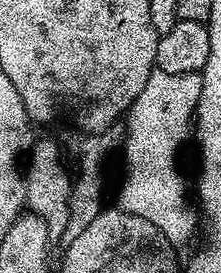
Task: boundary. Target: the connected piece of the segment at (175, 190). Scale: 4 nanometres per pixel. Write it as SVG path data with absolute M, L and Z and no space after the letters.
M155 68L124 118L126 171L118 190L117 209L152 220L175 248L188 245L194 234L194 218L186 207L186 182L178 171L178 153L189 138L191 141L201 88L201 73L173 74Z

